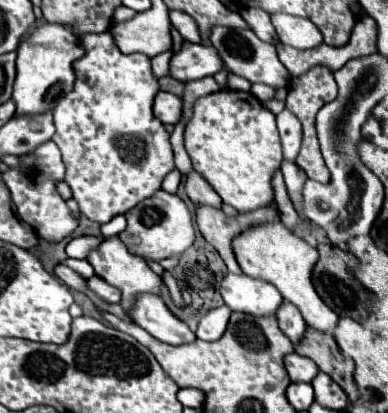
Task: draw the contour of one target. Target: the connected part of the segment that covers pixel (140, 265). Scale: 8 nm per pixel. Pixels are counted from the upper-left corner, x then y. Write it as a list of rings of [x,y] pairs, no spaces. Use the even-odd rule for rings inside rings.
[[[112,236],[112,238],[104,238],[94,250],[90,250],[90,254],[88,254],[88,258],[86,258],[90,264],[92,264],[92,268],[94,268],[94,272],[100,276],[100,278],[104,278],[108,284],[112,284],[112,286],[116,286],[118,290],[122,290],[122,308],[126,308],[126,306],[130,306],[134,300],[134,296],[136,294],[140,294],[140,292],[150,292],[150,294],[160,294],[160,288],[162,288],[162,280],[150,270],[150,266],[142,260],[142,258],[138,258],[138,256],[132,256],[128,250],[126,250],[126,246],[120,242],[120,238],[118,236]]]

